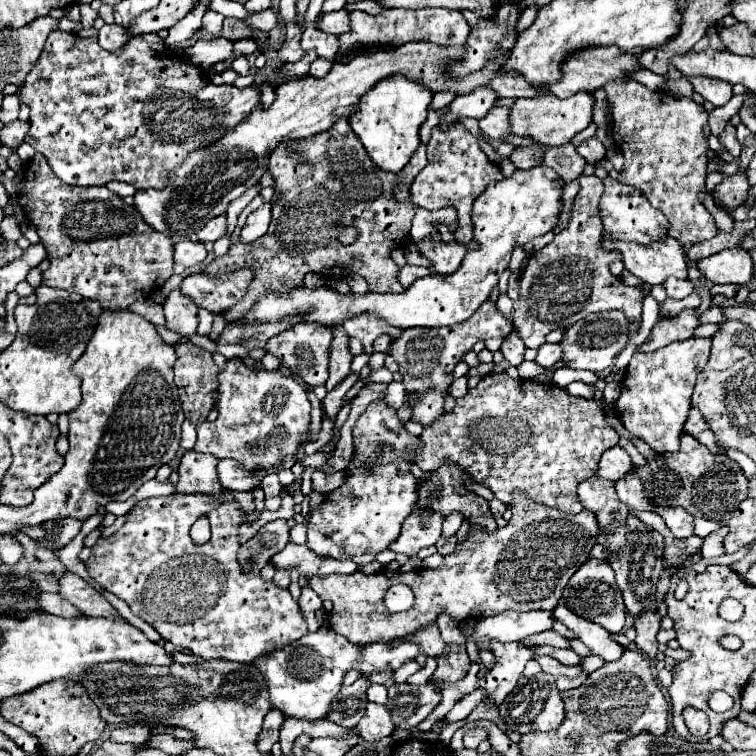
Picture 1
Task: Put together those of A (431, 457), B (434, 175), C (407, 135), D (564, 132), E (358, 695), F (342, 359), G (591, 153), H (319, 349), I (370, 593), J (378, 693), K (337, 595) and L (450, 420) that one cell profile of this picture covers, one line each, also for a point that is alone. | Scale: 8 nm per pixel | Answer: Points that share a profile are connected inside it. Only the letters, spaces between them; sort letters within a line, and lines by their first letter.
A L
B
C
D
E
F
G
H
I K
J

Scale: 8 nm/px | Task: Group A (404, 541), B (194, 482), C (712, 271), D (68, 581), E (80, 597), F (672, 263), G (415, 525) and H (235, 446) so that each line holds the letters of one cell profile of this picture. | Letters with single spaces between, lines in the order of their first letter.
A G
B
C
D E
F
H

